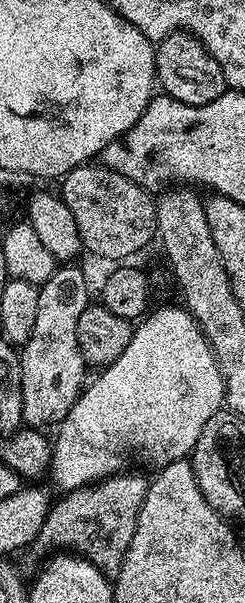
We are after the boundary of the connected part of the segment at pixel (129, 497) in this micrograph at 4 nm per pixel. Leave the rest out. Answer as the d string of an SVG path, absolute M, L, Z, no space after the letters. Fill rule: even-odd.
M142 472L114 473L112 477L96 481L93 485L64 492L60 496L63 498L60 501L56 500L48 509L47 518L45 523L41 523L37 539L29 546L30 552L46 558L48 555L66 551L76 557L84 557L102 573L118 574L125 559L125 551L129 551L133 531L137 527L141 503L145 503L147 494L148 478L143 478L139 473Z

